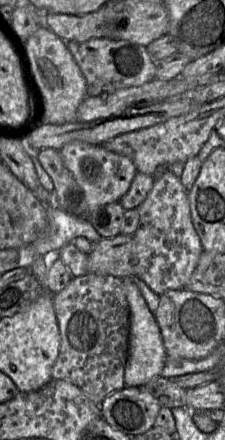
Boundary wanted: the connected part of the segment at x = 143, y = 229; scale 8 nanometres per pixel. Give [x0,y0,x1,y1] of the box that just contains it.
[131,170,204,295]

